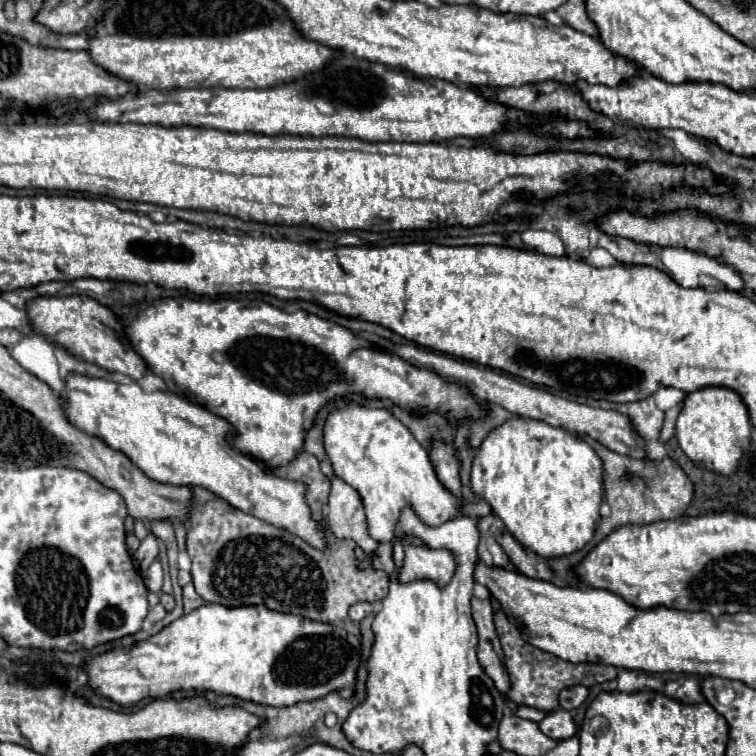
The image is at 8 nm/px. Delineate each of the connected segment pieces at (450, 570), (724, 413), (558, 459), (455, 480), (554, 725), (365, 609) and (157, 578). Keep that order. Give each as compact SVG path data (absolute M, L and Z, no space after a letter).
M407 545L397 579L401 583L427 579L435 585L445 587L453 579L455 569L457 561L449 549L423 549L417 545Z
M705 387L685 395L677 417L677 441L683 453L699 467L729 475L737 469L739 459L749 449L751 421L741 395L729 387Z
M515 419L491 431L483 441L473 459L471 491L491 505L507 531L527 551L543 559L555 559L581 551L593 539L599 521L599 507L603 503L603 465L593 447L573 433L535 419Z
M435 443L433 451L431 451L431 461L435 465L435 471L437 471L437 477L441 479L441 483L451 493L461 497L459 461L455 457L455 447L453 445L443 445L443 443Z
M557 709L553 713L549 713L541 723L539 723L541 731L551 737L551 739L557 739L557 741L563 741L563 739L571 739L577 735L577 725L571 717L569 711L565 709Z
M355 603L355 605L349 607L349 619L353 619L353 621L361 621L365 615L369 615L369 613L373 612L377 613L380 609L381 603Z
M155 559L151 563L151 567L147 571L143 571L143 581L145 581L145 587L153 593L161 593L161 585L163 585L163 569L161 569L161 563L159 559Z

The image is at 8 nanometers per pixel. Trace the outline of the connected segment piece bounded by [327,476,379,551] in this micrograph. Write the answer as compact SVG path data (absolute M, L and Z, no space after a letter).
M333 476L331 481L331 495L329 495L329 511L327 521L329 529L337 539L353 539L361 549L373 551L377 549L377 541L369 537L365 525L365 507L361 505L361 495L345 481Z

